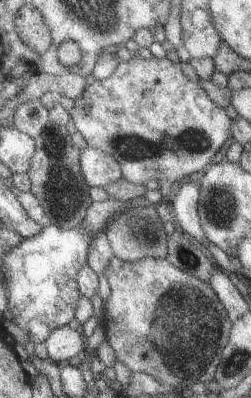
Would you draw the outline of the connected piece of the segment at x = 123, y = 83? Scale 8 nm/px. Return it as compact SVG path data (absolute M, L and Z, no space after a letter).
M133 55L133 58L128 62L121 61L109 78L96 80L93 84L89 84L86 90L83 90L83 93L74 99L74 108L69 112L69 115L75 124L77 132L83 136L88 146L99 148L103 152L111 154L119 162L121 177L125 178L127 182L133 182L133 184L146 185L151 179L161 180L167 178L170 182L177 185L181 178L185 178L185 176L189 176L194 172L204 171L211 164L211 159L219 152L220 148L227 142L227 139L231 137L231 118L227 116L225 109L217 106L215 102L211 102L200 84L192 82L183 74L180 62L171 62L166 57L161 58L161 60L155 57L144 60L137 55Z

